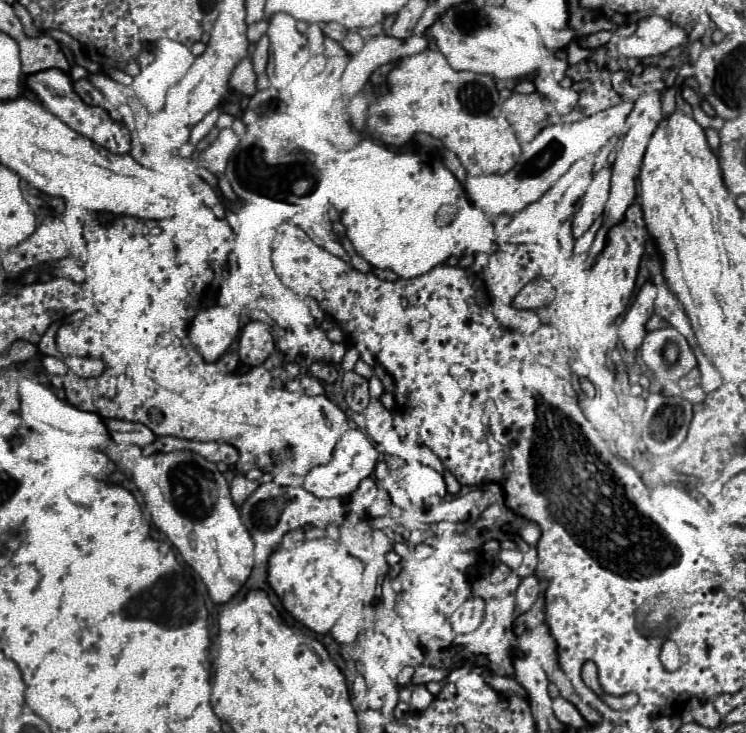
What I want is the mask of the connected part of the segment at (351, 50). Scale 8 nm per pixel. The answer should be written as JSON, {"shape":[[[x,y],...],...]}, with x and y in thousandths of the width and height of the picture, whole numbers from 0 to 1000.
{"shape":[[[468,45],[457,59],[454,59],[462,70],[465,70],[465,75],[468,78],[473,78],[476,72],[481,72],[484,70],[484,64],[487,64],[487,56],[484,56],[484,50],[481,48],[473,48],[473,45]]]}

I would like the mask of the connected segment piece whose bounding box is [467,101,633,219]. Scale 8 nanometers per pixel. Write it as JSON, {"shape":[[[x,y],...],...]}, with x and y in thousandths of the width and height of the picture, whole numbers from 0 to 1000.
{"shape":[[[832,138],[806,154],[790,157],[771,168],[744,168],[733,171],[728,179],[720,181],[720,187],[701,198],[698,220],[674,239],[642,239],[642,241],[626,241],[626,266],[629,271],[647,285],[647,291],[661,299],[672,291],[693,291],[709,277],[720,274],[725,266],[736,261],[736,255],[763,233],[763,228],[776,220],[779,214],[803,206],[816,187],[830,184],[838,173],[838,162],[846,154],[849,138]]]}

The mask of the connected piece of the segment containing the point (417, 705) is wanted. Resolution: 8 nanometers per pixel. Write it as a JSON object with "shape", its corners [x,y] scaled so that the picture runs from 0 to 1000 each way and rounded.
{"shape":[[[559,935],[559,937],[554,937],[554,948],[551,948],[551,967],[554,970],[570,970],[575,962],[578,962],[578,956],[580,956],[583,951],[567,937],[567,935]]]}

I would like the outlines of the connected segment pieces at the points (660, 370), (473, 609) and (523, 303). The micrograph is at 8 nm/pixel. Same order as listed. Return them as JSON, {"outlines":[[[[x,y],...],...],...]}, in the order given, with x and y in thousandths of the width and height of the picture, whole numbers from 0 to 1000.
{"outlines":[[[[899,443],[865,457],[859,468],[859,490],[883,517],[899,520],[921,512],[934,498],[932,476],[921,460]]],[[[631,814],[626,817],[607,839],[605,839],[605,853],[610,864],[631,864],[637,861],[647,844],[650,844],[650,817],[645,814]]],[[[720,378],[696,397],[696,402],[688,408],[688,416],[698,422],[720,422],[739,413],[741,408],[744,408],[744,392],[731,378]]]]}

